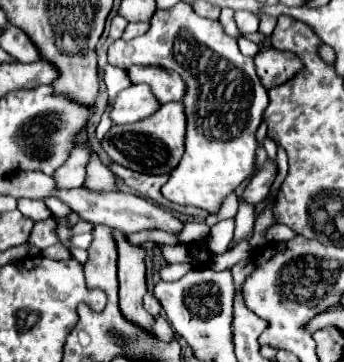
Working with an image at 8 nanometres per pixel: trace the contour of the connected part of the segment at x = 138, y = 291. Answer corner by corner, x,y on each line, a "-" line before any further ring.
114,231
114,239
116,239
116,251
118,251
118,283
120,283
120,311
124,313
126,319
134,321
136,325
152,331
152,323
154,317
148,315
148,311
144,309
142,297
146,295
148,287
146,287
146,249
140,245
134,245
128,241
128,237
122,231

